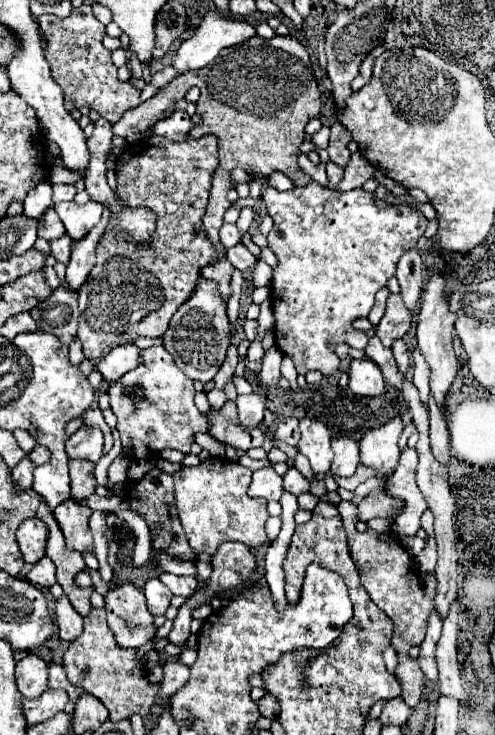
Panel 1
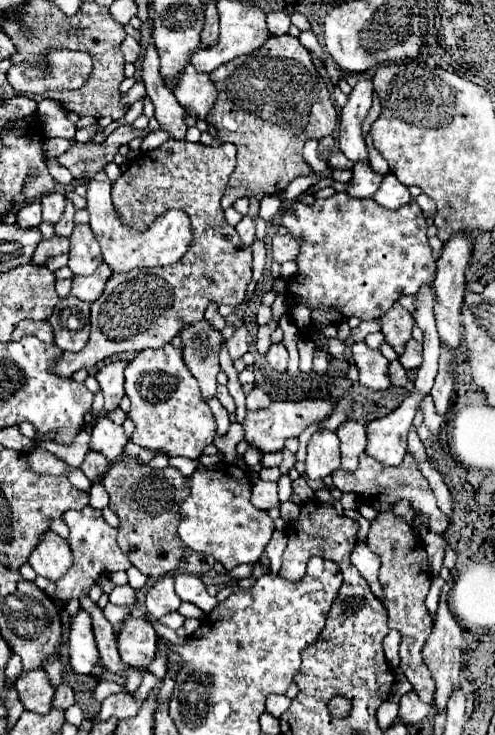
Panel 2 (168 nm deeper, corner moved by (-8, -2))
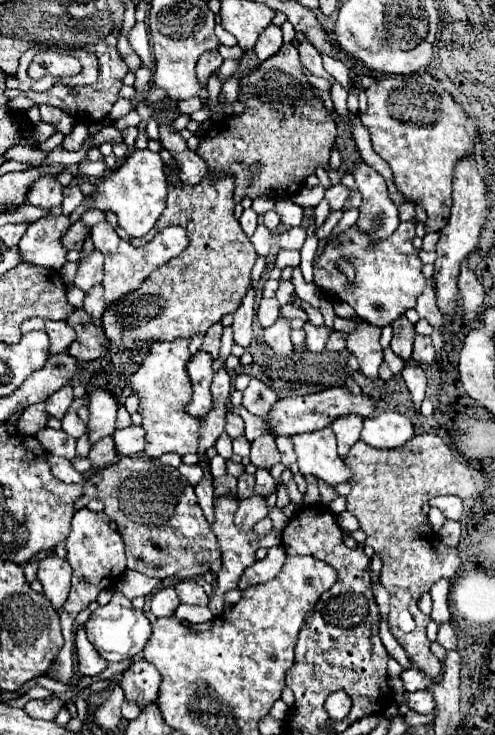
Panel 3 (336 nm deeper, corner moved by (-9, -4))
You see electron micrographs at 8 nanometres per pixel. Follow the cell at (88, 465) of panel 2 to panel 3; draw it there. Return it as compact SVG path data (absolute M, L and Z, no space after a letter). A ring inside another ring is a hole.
M106 436L106 438L102 438L100 442L96 442L96 444L90 448L88 458L90 458L94 470L102 470L102 468L110 466L112 462L116 462L118 454L116 454L116 450L114 450L114 446L112 446L112 438Z

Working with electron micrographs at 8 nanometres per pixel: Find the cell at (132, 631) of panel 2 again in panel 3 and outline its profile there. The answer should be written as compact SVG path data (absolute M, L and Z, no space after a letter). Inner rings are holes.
M134 660L122 674L120 686L128 700L146 706L146 702L154 702L160 686L160 672L148 660Z

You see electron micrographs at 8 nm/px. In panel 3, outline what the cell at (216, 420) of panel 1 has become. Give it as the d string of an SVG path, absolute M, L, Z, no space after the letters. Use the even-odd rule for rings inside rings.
M328 388L318 394L308 394L308 396L298 396L298 398L282 398L276 404L272 404L268 412L268 424L270 424L270 434L274 438L278 436L296 436L304 432L314 432L320 428L330 426L336 418L346 416L346 414L358 414L358 416L372 416L374 412L374 402L368 396L352 396L346 388Z

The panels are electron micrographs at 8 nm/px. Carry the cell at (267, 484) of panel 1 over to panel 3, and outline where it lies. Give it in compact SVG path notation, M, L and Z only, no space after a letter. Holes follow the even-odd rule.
M254 494L240 502L240 510L236 512L236 524L244 528L252 528L258 520L268 516L268 504L266 498L260 494Z

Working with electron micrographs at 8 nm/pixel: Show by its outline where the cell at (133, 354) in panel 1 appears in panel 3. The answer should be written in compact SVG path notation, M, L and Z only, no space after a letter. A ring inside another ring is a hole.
M96 388L90 394L90 420L86 424L86 432L90 434L92 444L116 430L118 406L118 398L108 388Z

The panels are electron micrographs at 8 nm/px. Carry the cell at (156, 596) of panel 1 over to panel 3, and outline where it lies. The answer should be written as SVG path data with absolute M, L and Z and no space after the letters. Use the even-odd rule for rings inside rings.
M164 586L164 588L160 588L158 592L152 594L150 610L158 618L160 616L172 616L178 606L180 606L180 600L178 600L178 594L172 586Z

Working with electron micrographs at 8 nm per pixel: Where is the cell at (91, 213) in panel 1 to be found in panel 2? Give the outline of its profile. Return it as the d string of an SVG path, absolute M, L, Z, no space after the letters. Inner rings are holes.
M75 226L71 234L71 250L69 250L69 268L73 276L87 276L103 264L101 248L89 226Z

